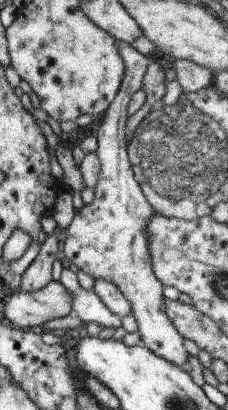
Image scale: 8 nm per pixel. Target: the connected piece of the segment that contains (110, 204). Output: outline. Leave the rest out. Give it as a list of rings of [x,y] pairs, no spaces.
[[[120,40],[113,42],[116,43],[116,49],[120,52],[124,64],[123,78],[94,133],[97,141],[95,154],[100,173],[93,187],[92,201],[75,210],[72,221],[65,227],[66,237],[62,243],[62,253],[70,263],[86,275],[90,275],[92,279],[106,279],[115,285],[129,303],[130,314],[136,321],[143,346],[154,355],[180,368],[188,361],[188,354],[182,345],[183,337],[164,313],[163,285],[152,273],[152,263],[148,255],[148,235],[144,229],[154,211],[133,176],[124,131],[128,117],[126,107],[130,97],[141,88],[143,75],[152,67],[153,62],[148,55],[140,54],[130,44]]]

